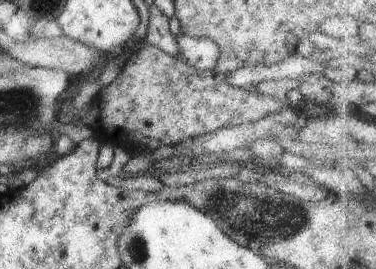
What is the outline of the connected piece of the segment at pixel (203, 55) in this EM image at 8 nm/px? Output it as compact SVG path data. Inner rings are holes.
M178 33L173 37L179 47L179 55L185 59L185 63L195 69L211 70L217 63L217 45L209 43L203 37L189 37Z

